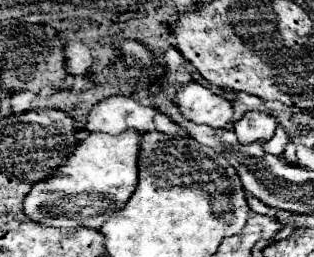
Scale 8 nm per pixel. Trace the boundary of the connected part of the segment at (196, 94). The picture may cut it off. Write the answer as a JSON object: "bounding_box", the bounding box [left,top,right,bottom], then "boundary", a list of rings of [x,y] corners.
{"bounding_box":[173,81,233,129],"boundary":[[[195,81],[183,85],[173,99],[179,105],[179,111],[193,123],[203,123],[221,129],[233,117],[233,105],[225,97],[209,91],[207,87]]]}

